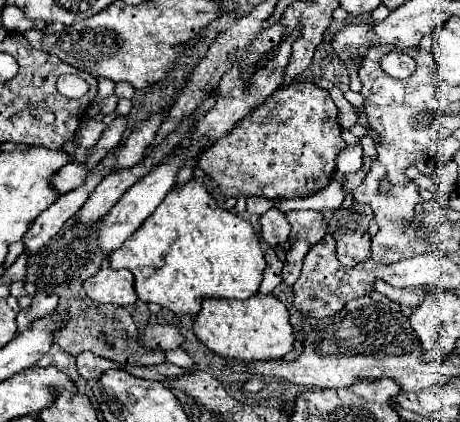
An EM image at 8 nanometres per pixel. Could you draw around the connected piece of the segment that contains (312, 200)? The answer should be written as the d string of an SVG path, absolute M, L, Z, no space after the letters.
M331 181L325 189L303 197L303 199L287 199L287 201L275 201L275 207L279 211L291 211L291 209L315 209L315 211L335 211L341 207L345 199L345 191L337 181Z

